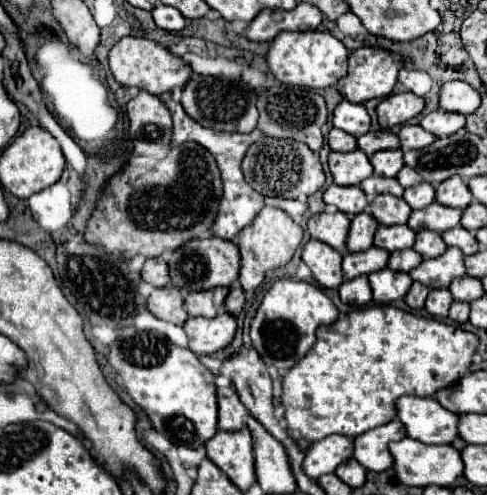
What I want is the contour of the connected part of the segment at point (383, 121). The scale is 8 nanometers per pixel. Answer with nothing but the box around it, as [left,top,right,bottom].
[376,93,426,129]

